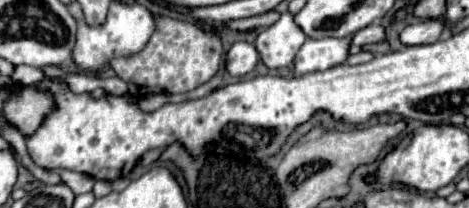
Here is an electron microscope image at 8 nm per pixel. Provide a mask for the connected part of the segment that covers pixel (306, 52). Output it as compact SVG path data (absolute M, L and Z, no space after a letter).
M321 38L321 40L307 40L293 60L295 74L307 74L317 70L327 70L339 66L349 56L349 38Z

